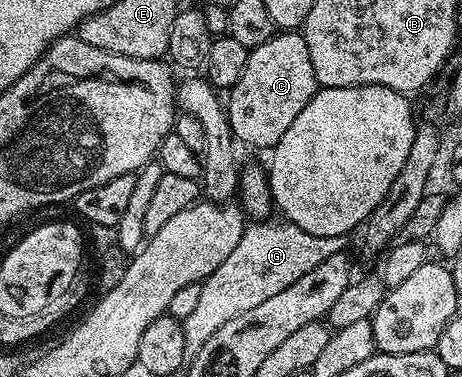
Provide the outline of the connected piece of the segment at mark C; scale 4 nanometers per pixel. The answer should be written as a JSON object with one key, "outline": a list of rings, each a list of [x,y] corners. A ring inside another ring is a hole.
{"outline":[[[296,29],[274,33],[262,45],[249,50],[242,77],[227,92],[226,106],[233,136],[243,146],[245,143],[248,147],[276,147],[286,129],[294,125],[294,117],[306,109],[317,90],[314,61],[310,61],[310,49],[306,49],[303,34]]]}

